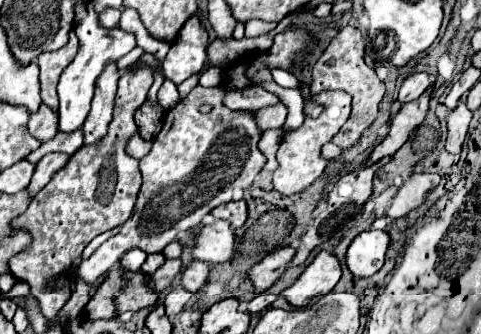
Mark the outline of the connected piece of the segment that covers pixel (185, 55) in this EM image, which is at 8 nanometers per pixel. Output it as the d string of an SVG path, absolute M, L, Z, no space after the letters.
M192 16L172 42L172 48L162 62L164 76L174 84L182 84L188 76L200 72L206 64L206 46L208 30L198 16Z

